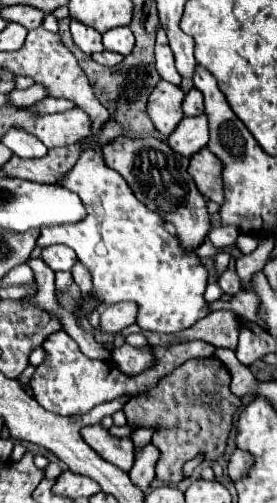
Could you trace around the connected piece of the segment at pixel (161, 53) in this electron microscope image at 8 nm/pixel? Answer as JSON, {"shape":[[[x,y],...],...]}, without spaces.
{"shape":[[[164,30],[156,32],[156,50],[154,52],[156,52],[156,70],[158,70],[160,78],[166,82],[172,82],[172,84],[180,84],[182,78],[174,68],[174,56],[168,46],[168,38],[166,38]]]}

